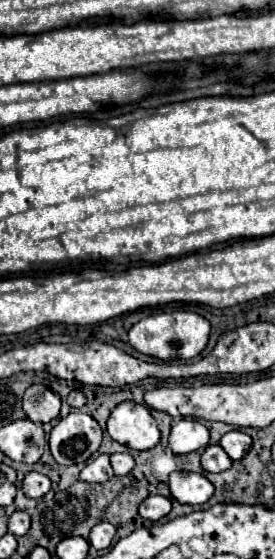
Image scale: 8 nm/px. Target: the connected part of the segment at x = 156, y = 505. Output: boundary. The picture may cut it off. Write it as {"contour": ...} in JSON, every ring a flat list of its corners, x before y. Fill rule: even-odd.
{"contour":[[151,495,139,505,139,515,147,521,159,521,171,511,171,501,161,495]]}

